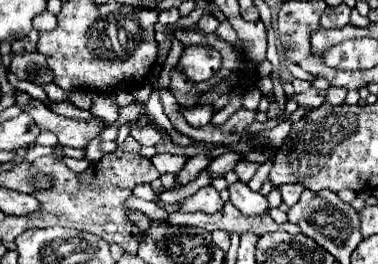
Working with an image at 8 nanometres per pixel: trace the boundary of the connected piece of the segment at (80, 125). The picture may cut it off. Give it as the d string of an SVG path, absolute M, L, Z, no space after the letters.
M21 92L17 98L17 106L27 112L41 130L53 132L63 146L71 148L87 148L93 138L99 138L101 132L107 128L107 122L101 118L91 120L77 120L53 114L43 102L33 100L29 94Z

